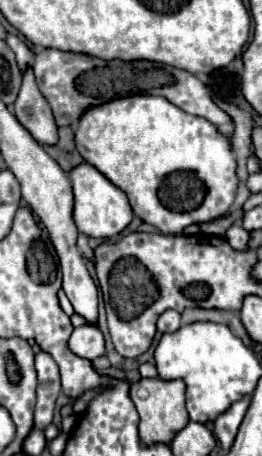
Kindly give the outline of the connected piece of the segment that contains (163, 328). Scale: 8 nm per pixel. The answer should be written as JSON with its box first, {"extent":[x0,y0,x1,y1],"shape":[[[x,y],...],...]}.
{"extent":[158,310,182,334],"shape":[[[166,310],[160,318],[158,318],[158,332],[166,334],[166,332],[176,332],[180,330],[182,322],[180,322],[180,314],[176,310]]]}

